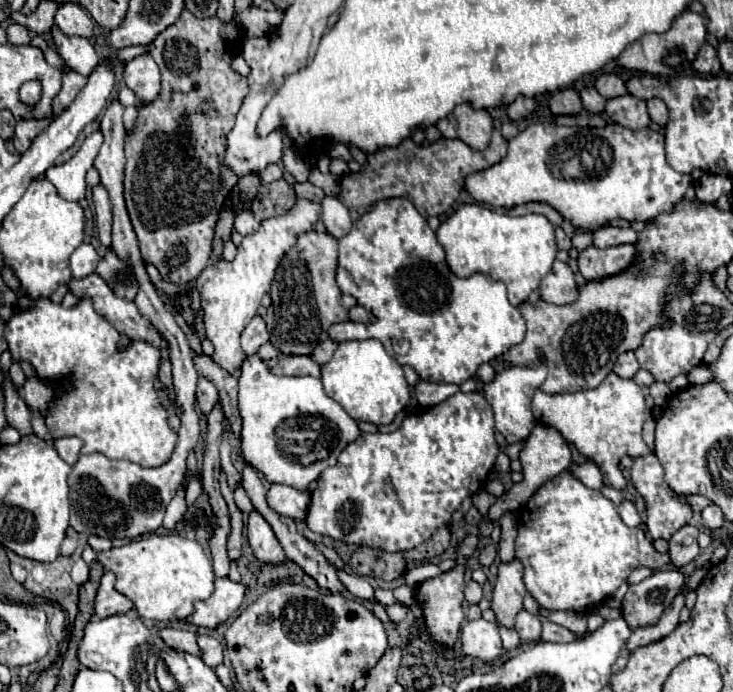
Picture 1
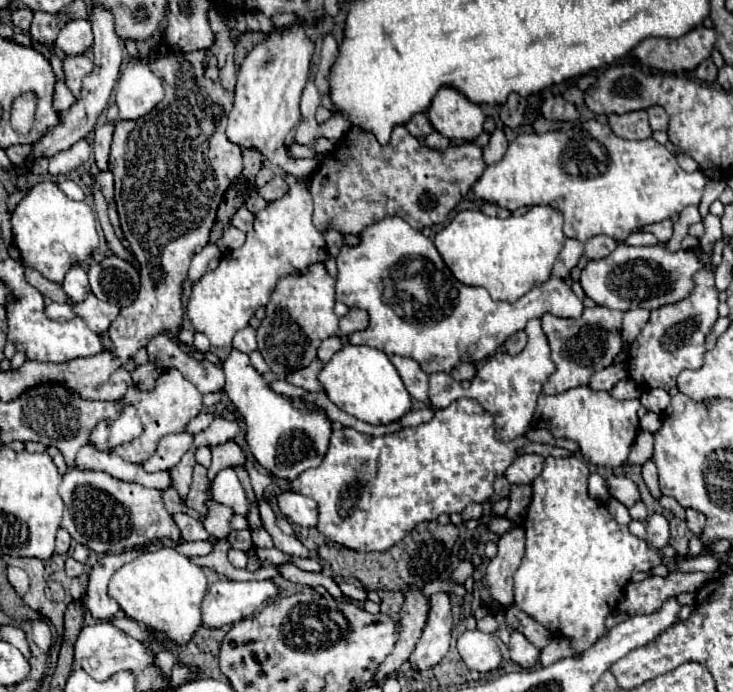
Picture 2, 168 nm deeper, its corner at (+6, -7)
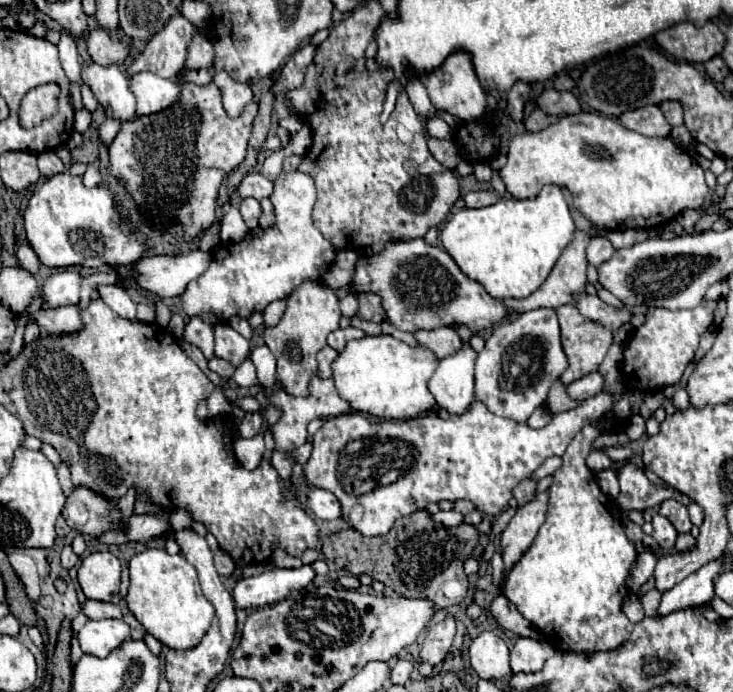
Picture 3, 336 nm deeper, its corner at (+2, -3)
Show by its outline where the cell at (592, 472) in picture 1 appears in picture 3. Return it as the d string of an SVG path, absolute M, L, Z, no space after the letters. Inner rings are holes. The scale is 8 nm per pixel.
M605 469L605 471L599 471L595 475L597 479L597 485L601 487L601 491L605 491L605 495L609 495L611 499L615 499L619 495L619 483L617 483L617 471L613 469Z

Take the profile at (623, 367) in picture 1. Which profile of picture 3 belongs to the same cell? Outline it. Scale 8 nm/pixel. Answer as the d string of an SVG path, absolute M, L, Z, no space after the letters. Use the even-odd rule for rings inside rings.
M589 373L589 375L569 383L565 389L567 389L567 395L571 399L585 401L585 399L589 399L589 397L593 397L593 395L597 395L601 391L601 375Z

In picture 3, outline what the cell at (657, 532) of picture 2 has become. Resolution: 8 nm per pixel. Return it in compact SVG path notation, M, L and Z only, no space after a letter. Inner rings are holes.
M653 515L653 537L659 541L661 549L663 551L671 551L673 545L675 545L675 539L677 539L677 531L675 527L669 523L669 519L665 519L663 515Z

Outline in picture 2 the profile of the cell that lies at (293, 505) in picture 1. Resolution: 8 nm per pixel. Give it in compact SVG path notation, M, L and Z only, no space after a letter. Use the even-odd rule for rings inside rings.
M279 493L275 497L275 503L279 507L279 513L291 523L303 527L317 525L317 503L313 499L299 493Z

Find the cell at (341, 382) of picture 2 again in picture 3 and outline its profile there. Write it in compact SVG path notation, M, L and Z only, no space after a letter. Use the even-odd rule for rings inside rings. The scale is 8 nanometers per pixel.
M375 335L349 341L333 363L333 379L339 395L353 411L381 419L409 419L437 407L427 381L439 365L439 357L425 345L407 345L393 335Z

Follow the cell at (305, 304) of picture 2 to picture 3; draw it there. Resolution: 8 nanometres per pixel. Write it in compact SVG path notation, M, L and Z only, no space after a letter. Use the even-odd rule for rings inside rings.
M311 279L287 297L287 309L281 323L265 329L265 345L277 359L277 379L281 383L281 389L285 389L289 395L309 395L309 381L317 373L315 355L327 345L327 335L339 327L339 319L341 311L335 293L329 287L321 285L317 279Z

